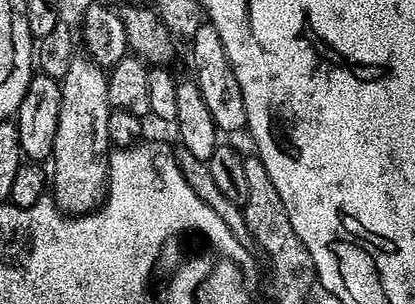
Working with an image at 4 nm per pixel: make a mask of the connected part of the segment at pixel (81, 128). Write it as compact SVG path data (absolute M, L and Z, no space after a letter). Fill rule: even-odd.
M76 56L68 76L61 78L60 85L60 124L56 128L52 155L52 197L55 206L64 214L89 214L102 205L108 193L112 153L108 140L108 116L112 107L108 100L106 74L103 67L90 57Z

